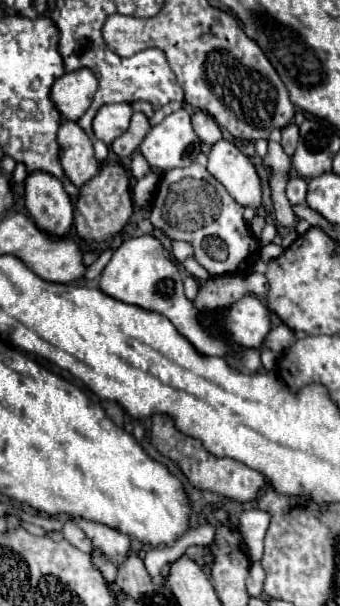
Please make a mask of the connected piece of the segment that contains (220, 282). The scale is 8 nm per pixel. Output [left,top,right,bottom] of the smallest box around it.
[195,273,267,309]

